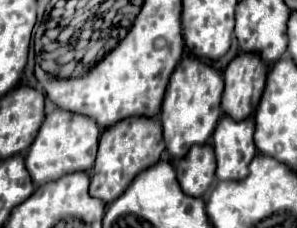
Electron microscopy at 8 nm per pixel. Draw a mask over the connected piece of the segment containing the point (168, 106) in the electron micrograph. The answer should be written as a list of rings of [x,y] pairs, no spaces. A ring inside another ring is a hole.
[[[184,57],[180,65],[174,69],[160,113],[160,121],[164,127],[164,141],[172,157],[182,159],[192,145],[204,145],[210,141],[218,119],[222,117],[222,107],[220,107],[222,89],[224,89],[222,75],[214,67],[198,59]]]

